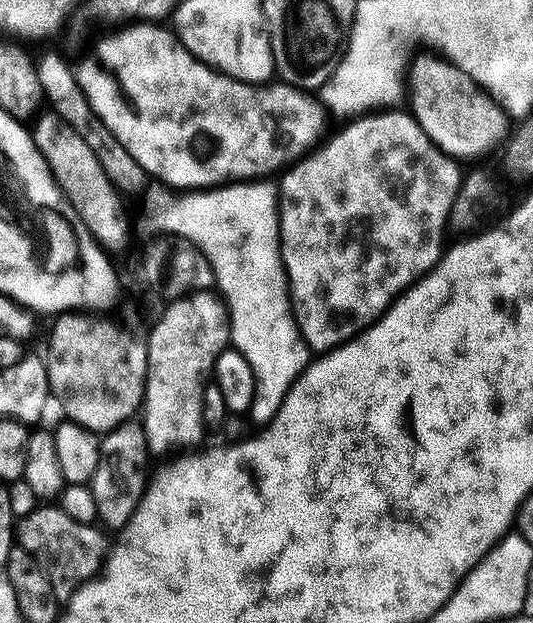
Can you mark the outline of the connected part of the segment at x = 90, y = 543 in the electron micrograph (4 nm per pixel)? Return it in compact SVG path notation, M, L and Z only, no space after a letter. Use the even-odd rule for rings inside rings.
M39 506L16 524L17 547L28 550L50 575L52 590L59 602L70 599L78 585L99 575L108 551L106 536L93 523L85 524L70 518L62 506Z

